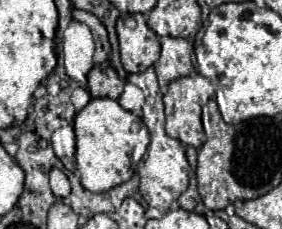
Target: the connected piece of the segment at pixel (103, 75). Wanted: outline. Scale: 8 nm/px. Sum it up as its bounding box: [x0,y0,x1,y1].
[88,65,124,99]

